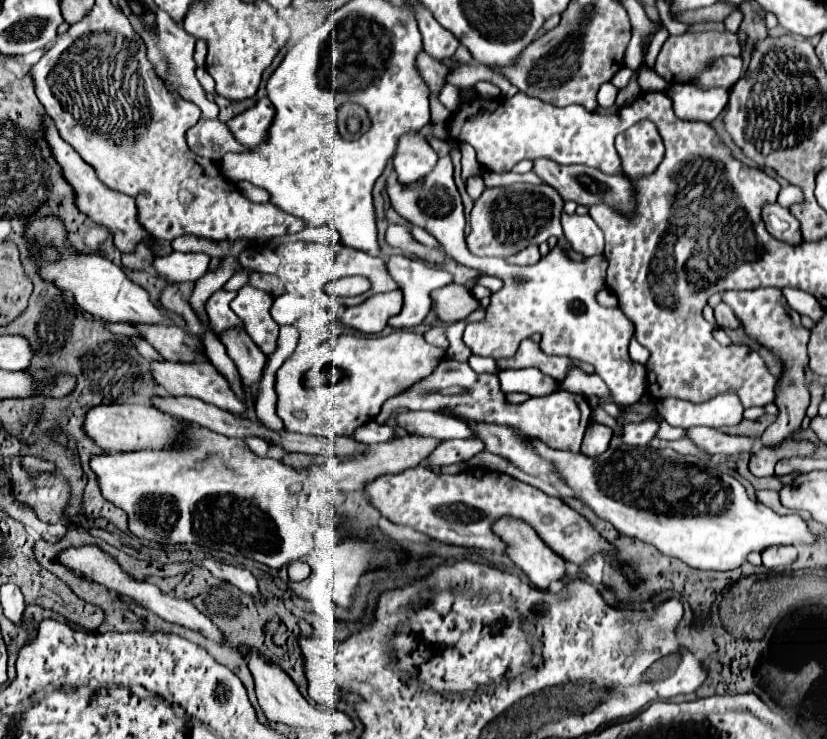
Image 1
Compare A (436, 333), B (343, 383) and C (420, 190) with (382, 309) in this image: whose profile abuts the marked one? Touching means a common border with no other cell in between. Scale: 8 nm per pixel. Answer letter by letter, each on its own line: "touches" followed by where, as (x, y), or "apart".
A: apart
B: touches (353, 329)
C: apart

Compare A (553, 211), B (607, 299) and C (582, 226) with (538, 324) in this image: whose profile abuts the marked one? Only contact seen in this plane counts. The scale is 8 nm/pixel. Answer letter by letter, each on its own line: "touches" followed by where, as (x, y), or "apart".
A: touches (568, 255)
B: touches (601, 304)
C: touches (593, 256)

